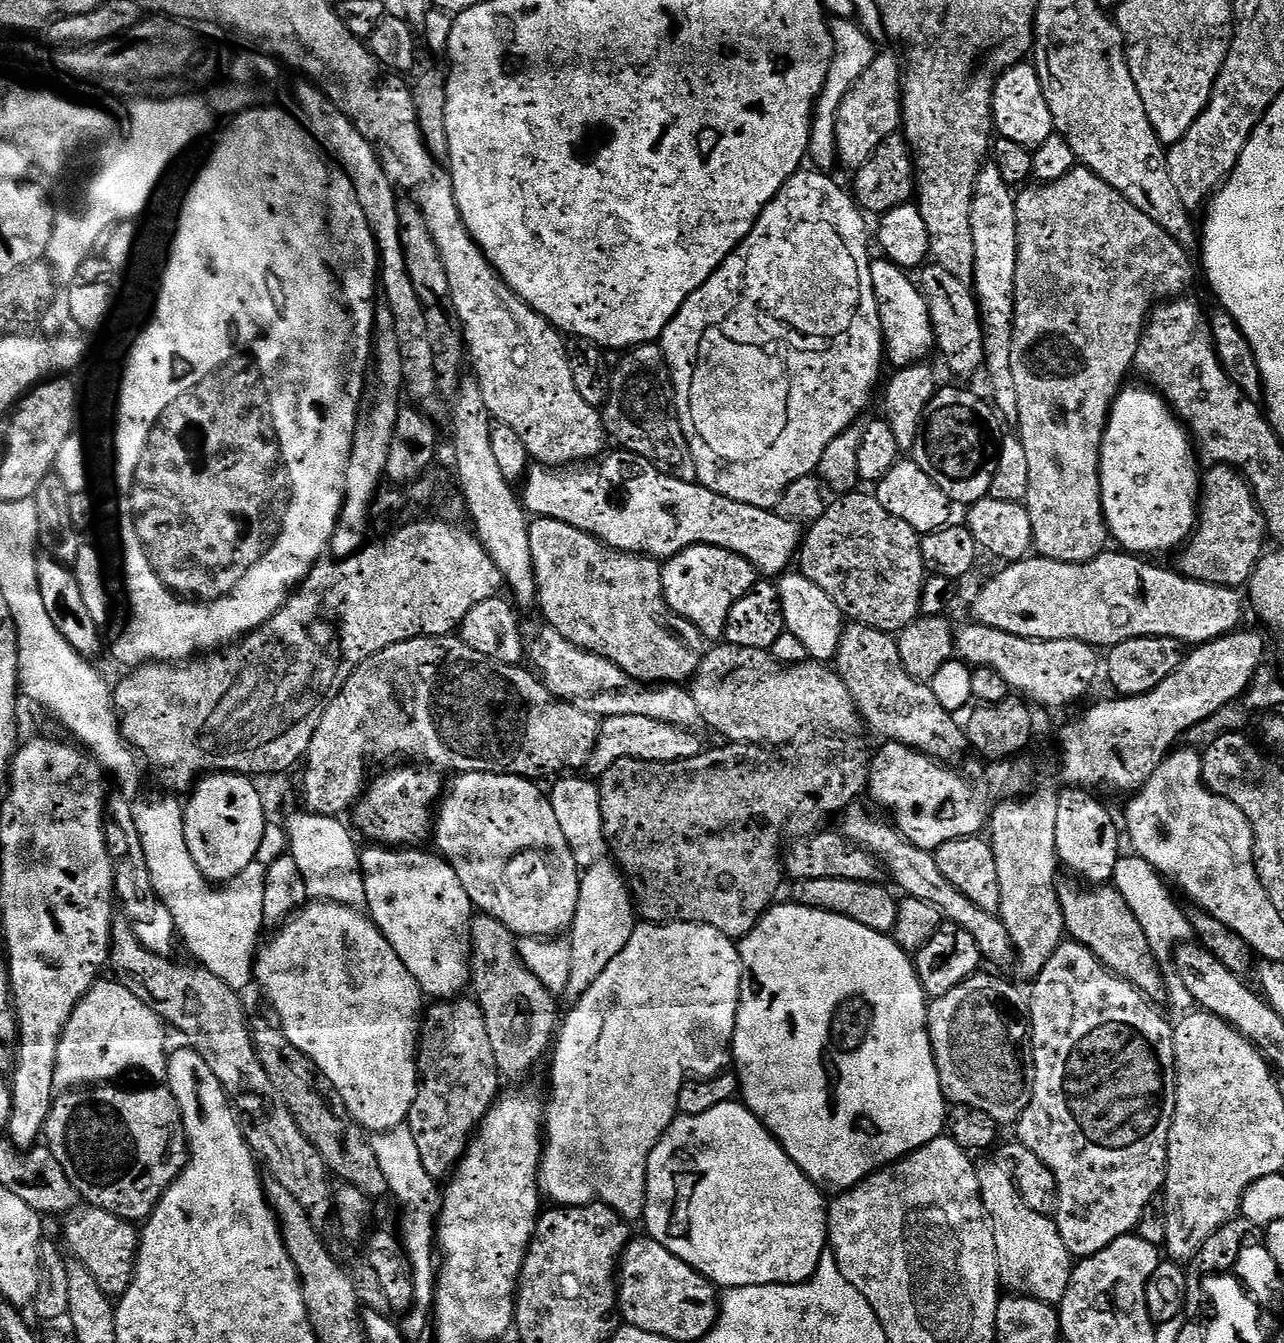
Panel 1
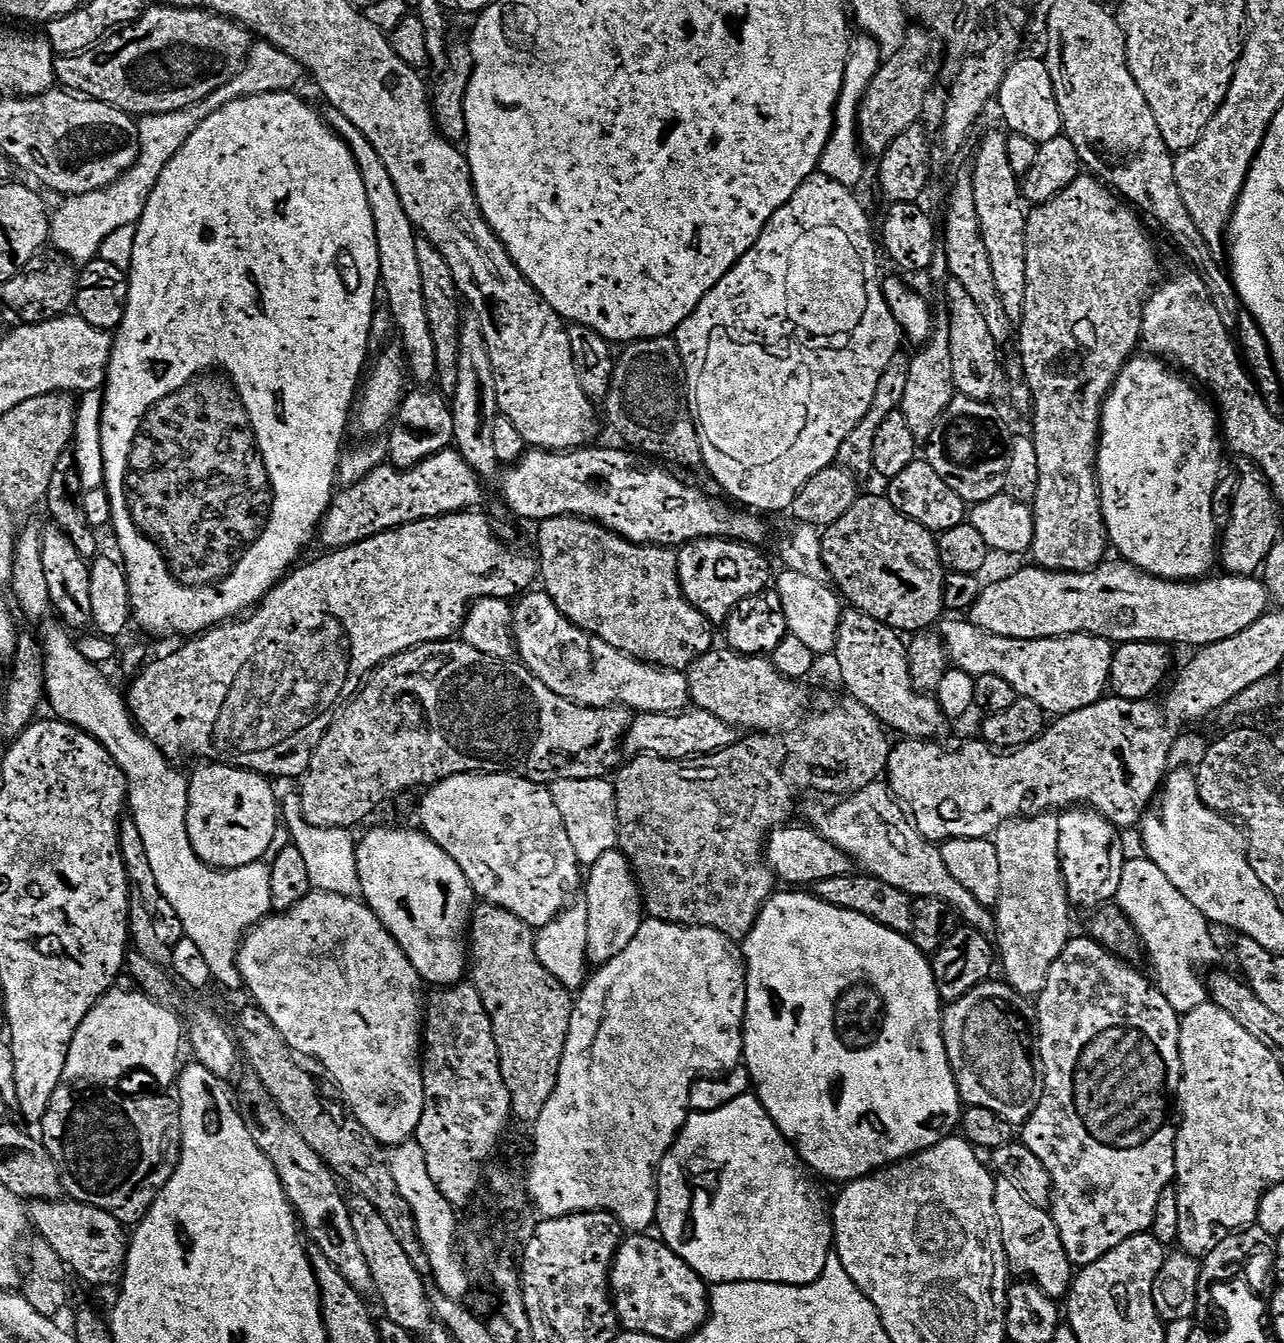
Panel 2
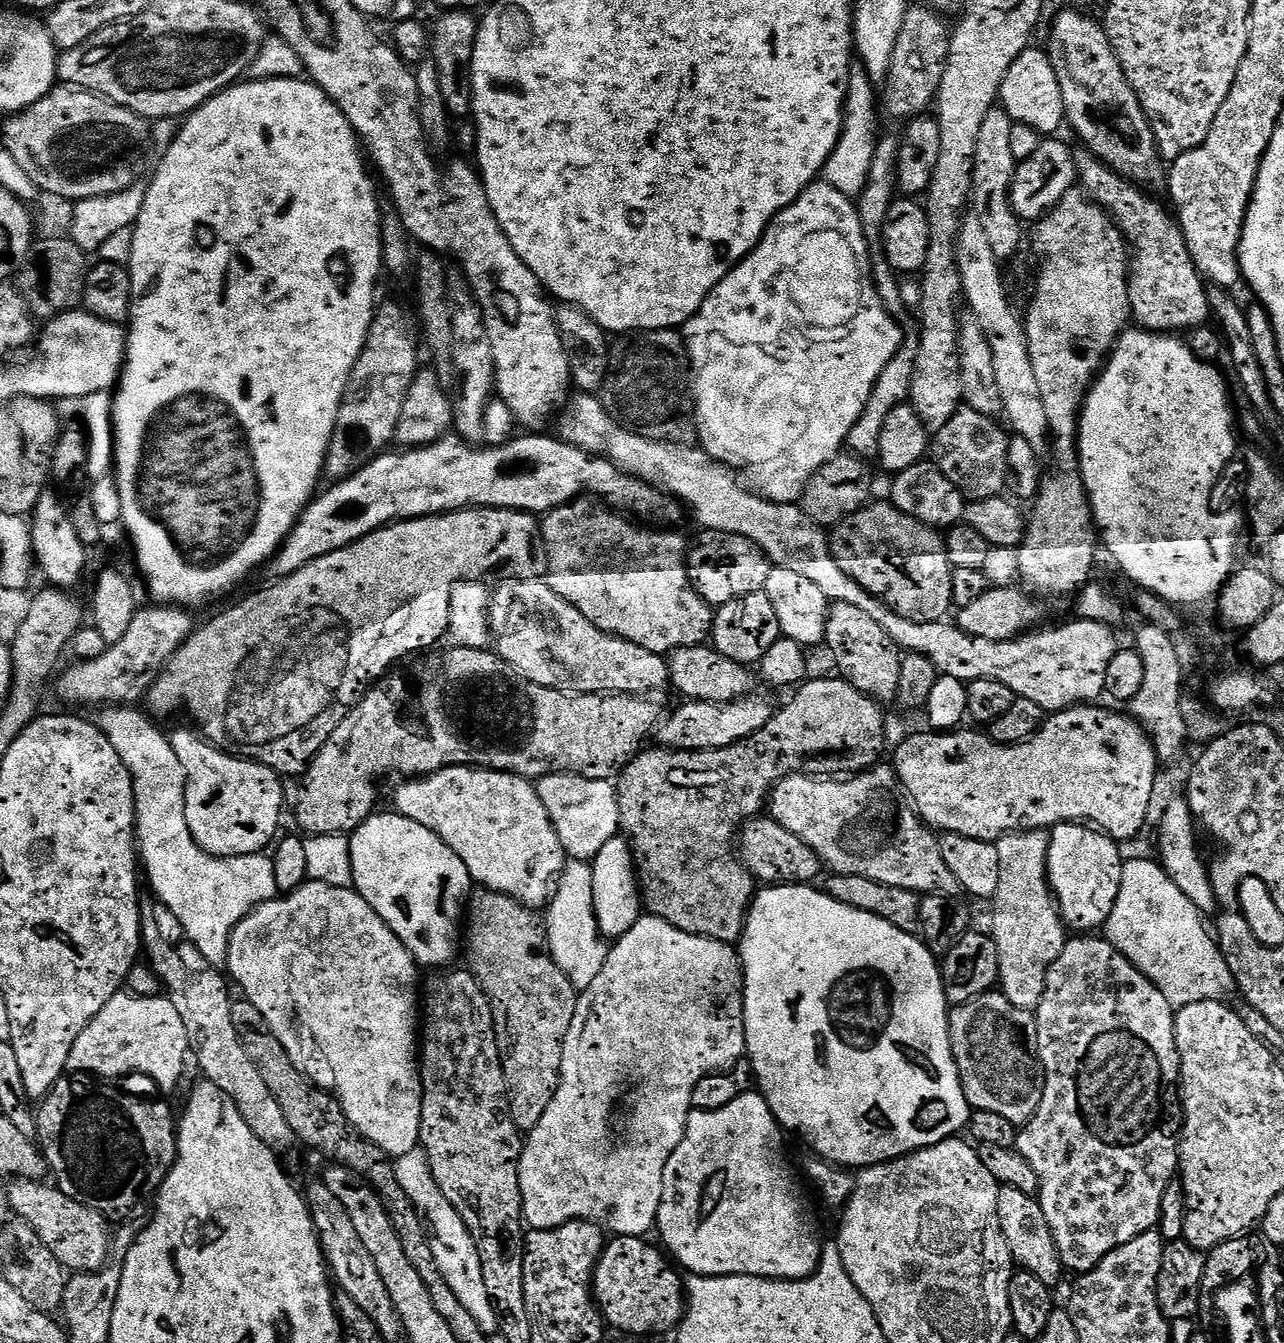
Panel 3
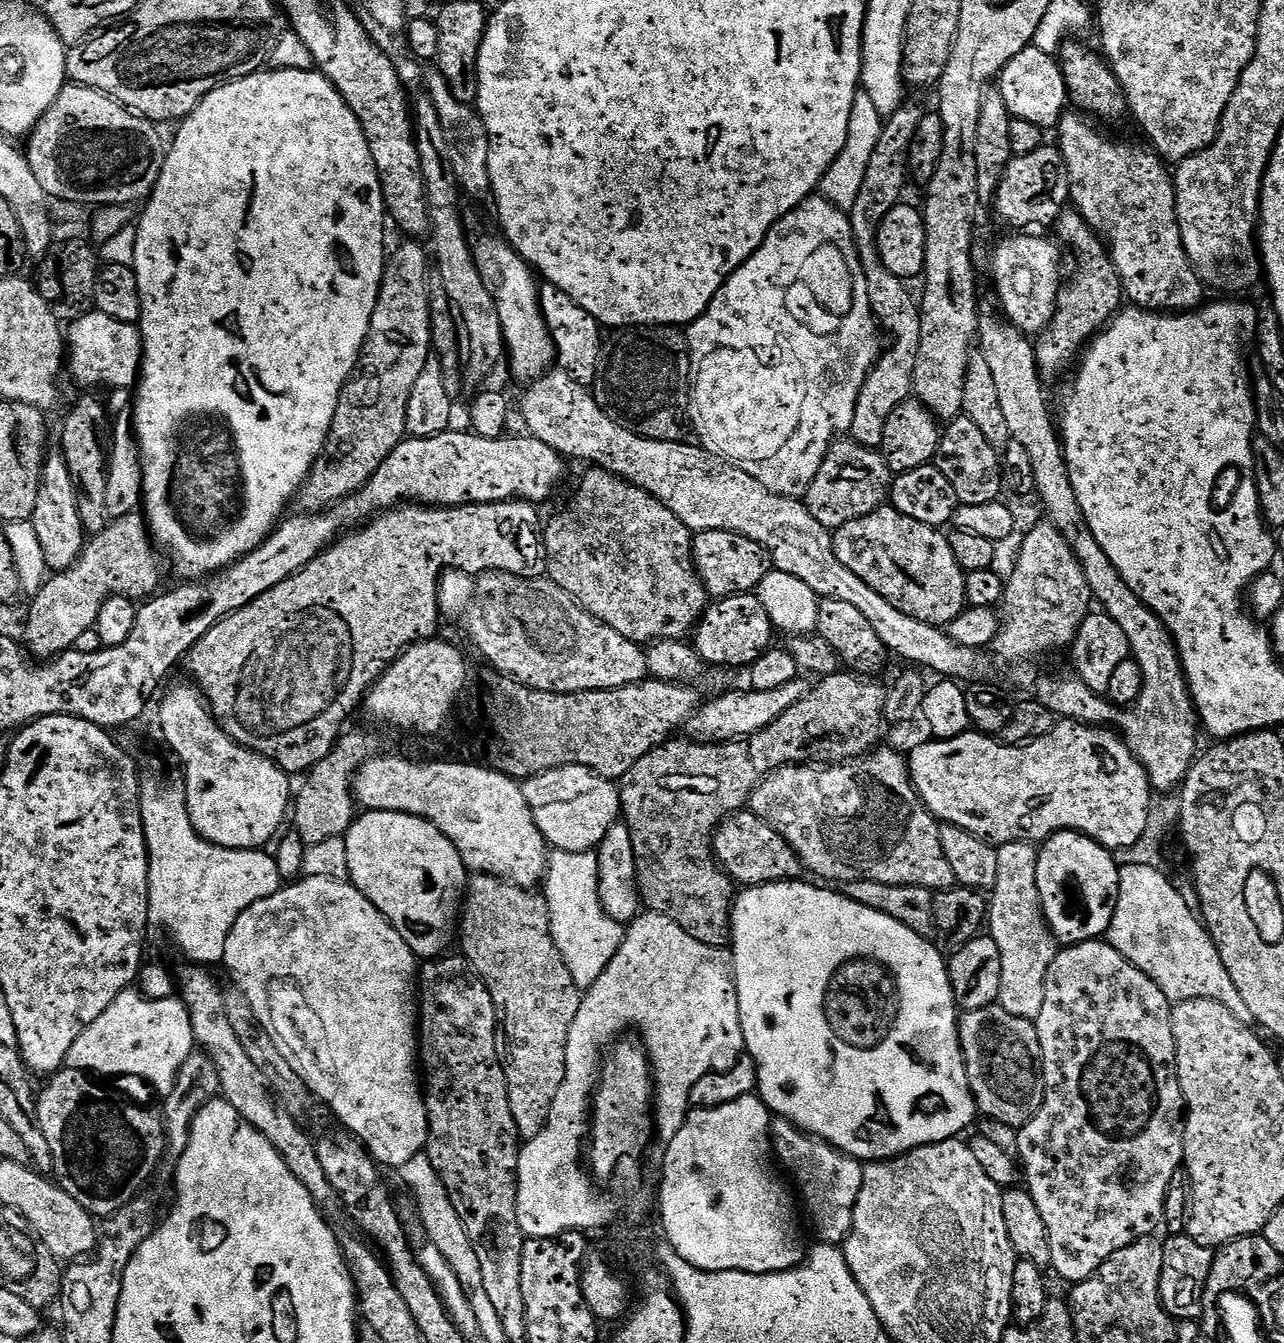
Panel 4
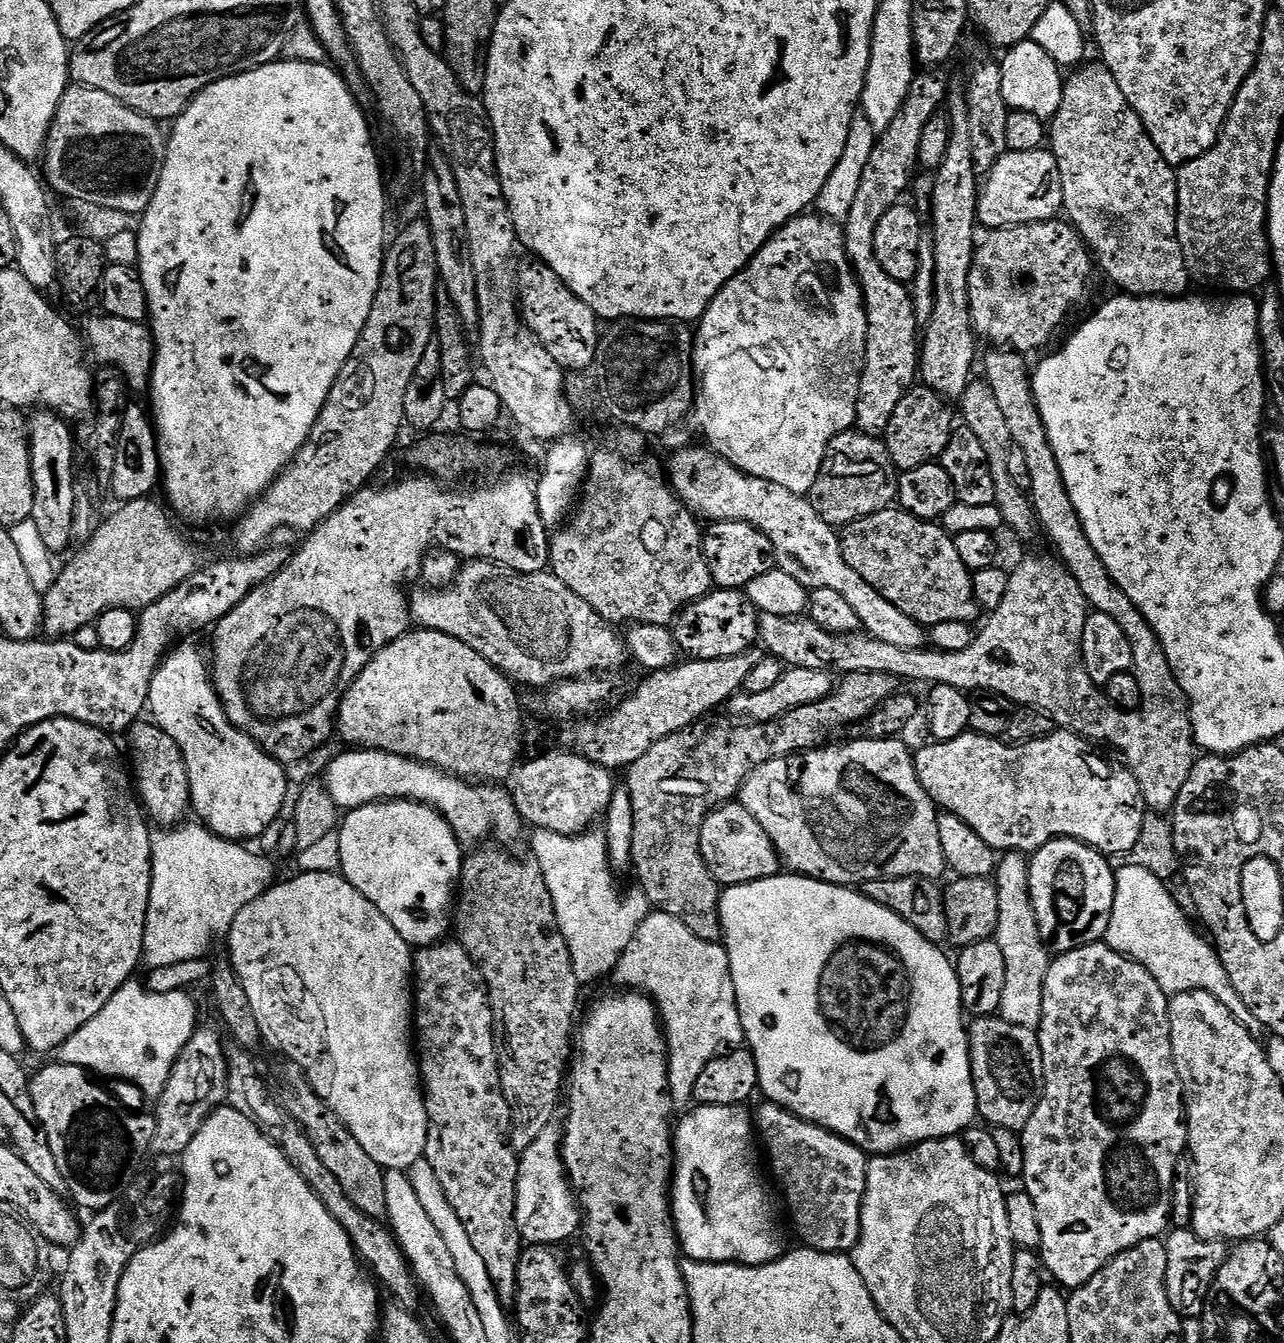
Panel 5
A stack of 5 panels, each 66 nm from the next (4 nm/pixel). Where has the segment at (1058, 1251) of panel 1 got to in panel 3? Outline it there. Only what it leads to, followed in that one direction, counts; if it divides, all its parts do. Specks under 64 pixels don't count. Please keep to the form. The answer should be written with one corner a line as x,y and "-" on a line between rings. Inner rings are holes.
1001,1187
998,1198
998,1218
1002,1226
1002,1234
1012,1255
1013,1265
1017,1269
1034,1274
1034,1278
1046,1282
1048,1288
1055,1289
1060,1275
1065,1275
1066,1269
1064,1263
1060,1261
1058,1246
1050,1230
1050,1222
1046,1222
1046,1214
1042,1214
1039,1199
1036,1196
1022,1194
1022,1190

